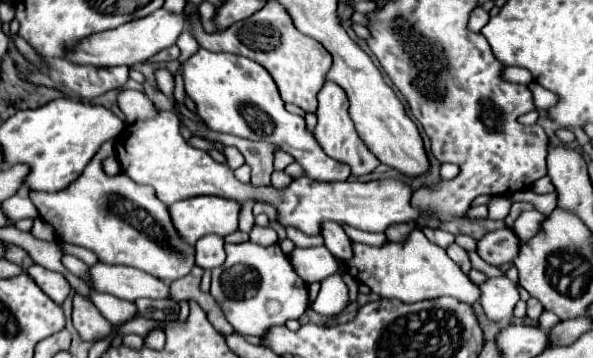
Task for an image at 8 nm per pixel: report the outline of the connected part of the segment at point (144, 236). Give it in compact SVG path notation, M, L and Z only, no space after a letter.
M106 142L90 160L86 170L64 190L30 190L28 196L40 218L54 228L60 240L96 252L100 262L132 266L164 282L186 276L194 268L194 246L186 244L176 232L166 204L154 198L154 190L150 190L150 186L130 182L124 174L104 174L102 160L114 151L114 142Z

